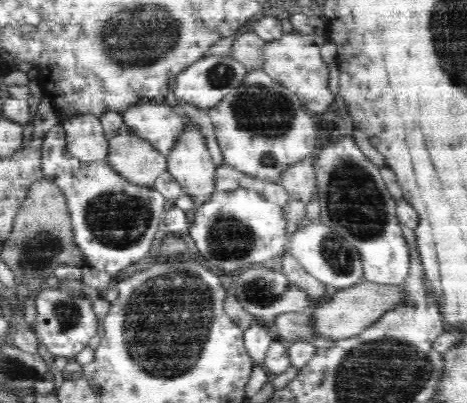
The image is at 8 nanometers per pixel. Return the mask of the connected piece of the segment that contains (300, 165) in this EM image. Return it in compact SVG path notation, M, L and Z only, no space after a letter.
M312 159L297 161L285 169L279 181L287 190L290 200L298 200L305 204L317 193L317 182Z

